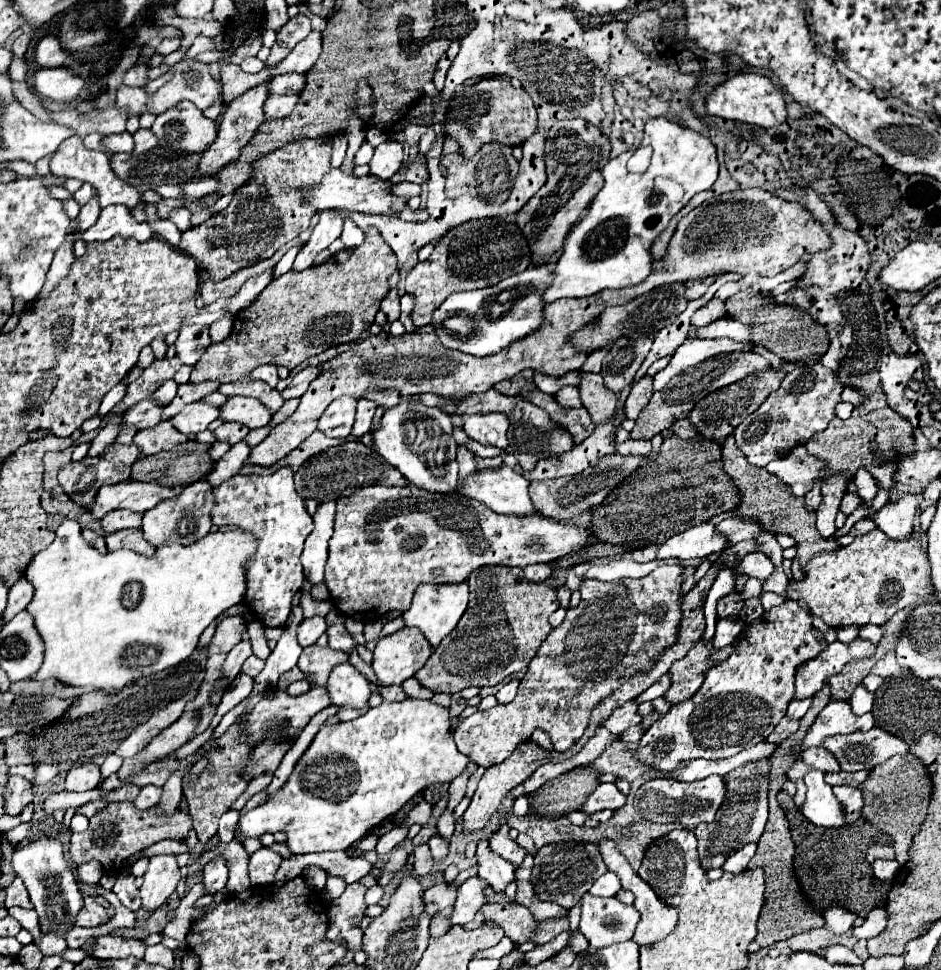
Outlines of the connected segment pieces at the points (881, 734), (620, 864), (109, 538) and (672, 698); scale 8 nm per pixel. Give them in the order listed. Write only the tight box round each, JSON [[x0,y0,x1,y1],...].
[[823,726,911,772],[599,840,679,946],[105,530,155,558],[663,638,735,706]]

